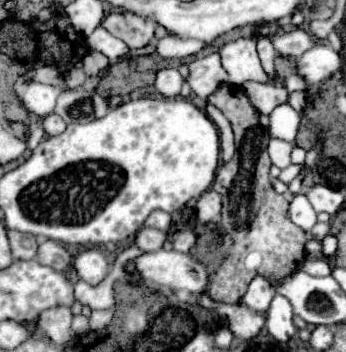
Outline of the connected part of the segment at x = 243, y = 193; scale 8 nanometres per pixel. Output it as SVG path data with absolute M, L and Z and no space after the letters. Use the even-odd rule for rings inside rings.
M223 84L219 86L211 96L209 102L217 106L225 118L231 122L233 134L235 134L235 156L217 168L217 176L213 182L213 190L221 194L223 198L223 210L221 220L217 222L217 234L229 236L231 244L227 250L227 256L223 258L221 266L217 268L209 296L217 302L237 304L243 298L243 292L247 292L247 284L261 274L265 280L269 280L273 286L277 286L285 276L299 270L301 262L305 260L305 232L297 228L287 218L287 198L283 194L277 194L269 182L267 170L271 168L271 160L267 156L267 144L269 134L259 124L259 112L253 108L251 100L243 90L233 90L237 86Z

